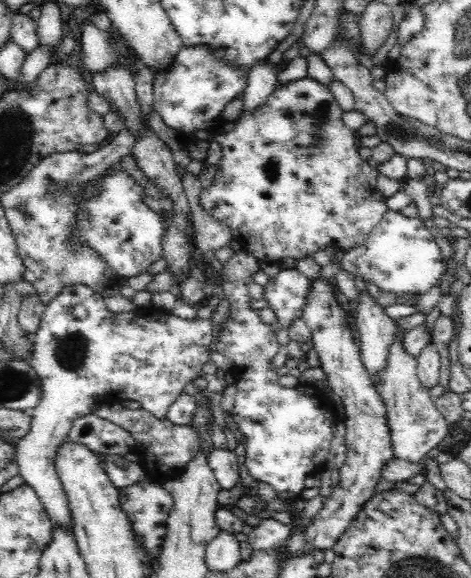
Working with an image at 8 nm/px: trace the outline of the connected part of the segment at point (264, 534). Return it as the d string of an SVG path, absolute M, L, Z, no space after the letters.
M272 517L264 518L259 526L253 527L246 540L254 550L281 550L283 546L287 546L291 532L289 525Z

